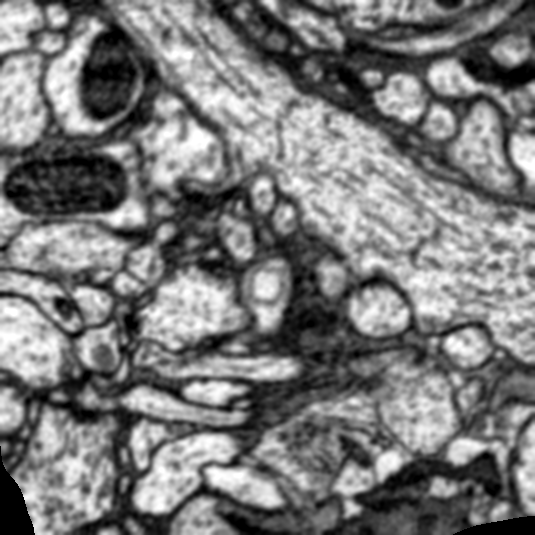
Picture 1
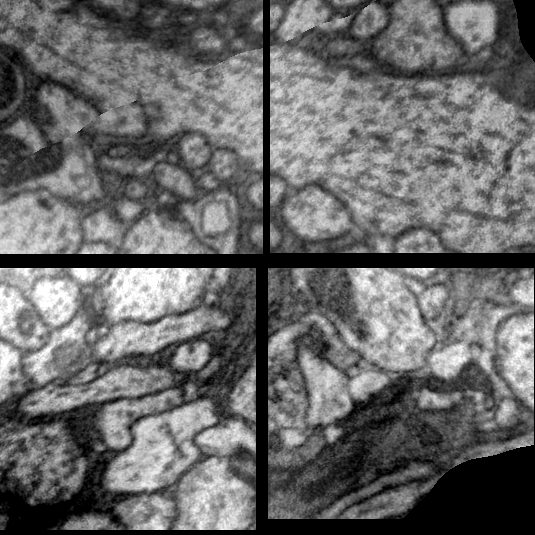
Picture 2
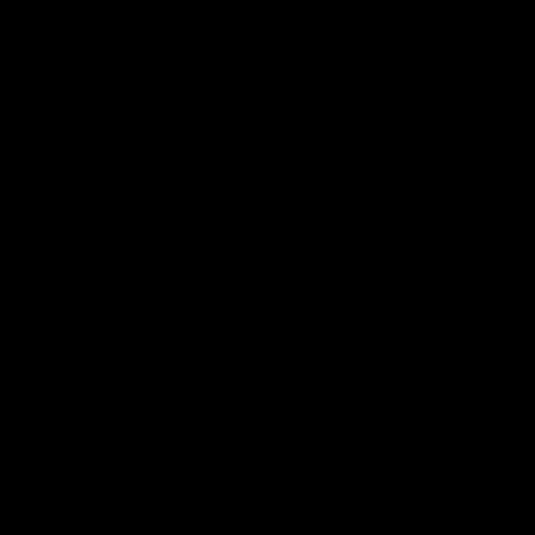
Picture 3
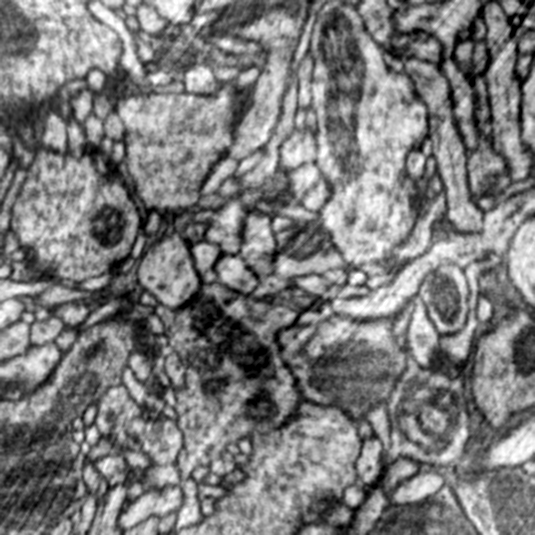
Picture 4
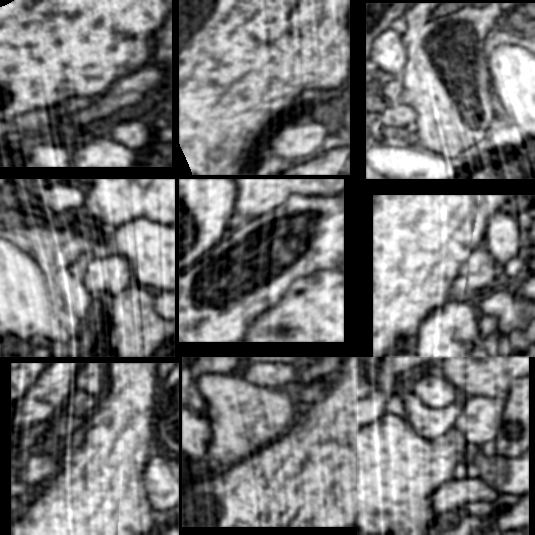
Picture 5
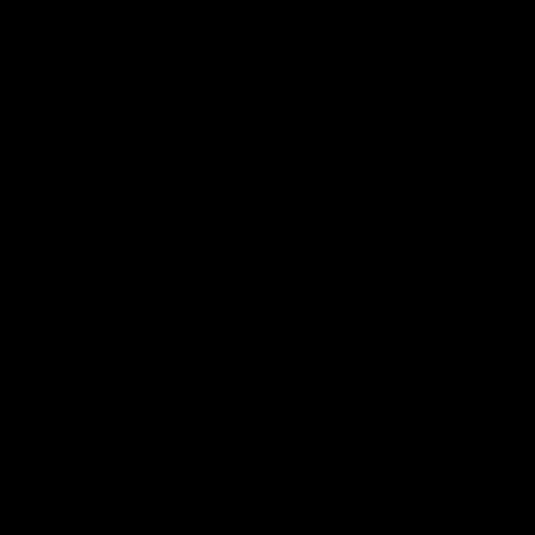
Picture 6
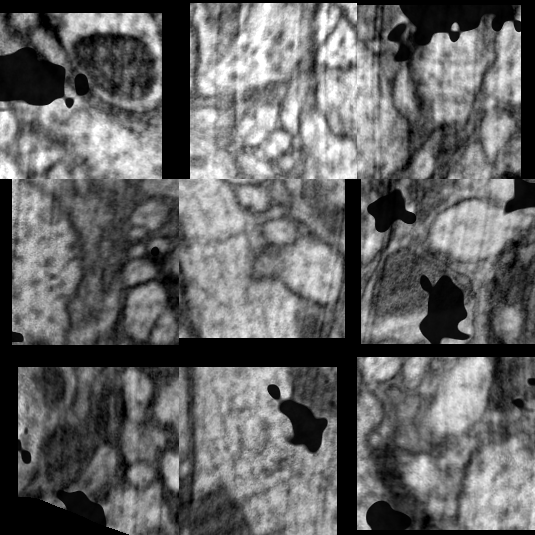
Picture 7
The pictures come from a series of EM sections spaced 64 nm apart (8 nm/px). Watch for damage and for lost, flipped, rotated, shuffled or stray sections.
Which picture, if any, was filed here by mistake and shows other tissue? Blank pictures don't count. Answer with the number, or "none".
4

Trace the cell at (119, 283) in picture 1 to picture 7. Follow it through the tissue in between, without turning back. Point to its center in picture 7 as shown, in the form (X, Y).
(340, 50)

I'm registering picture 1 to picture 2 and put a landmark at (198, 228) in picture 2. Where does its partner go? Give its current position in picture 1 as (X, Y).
(239, 292)

